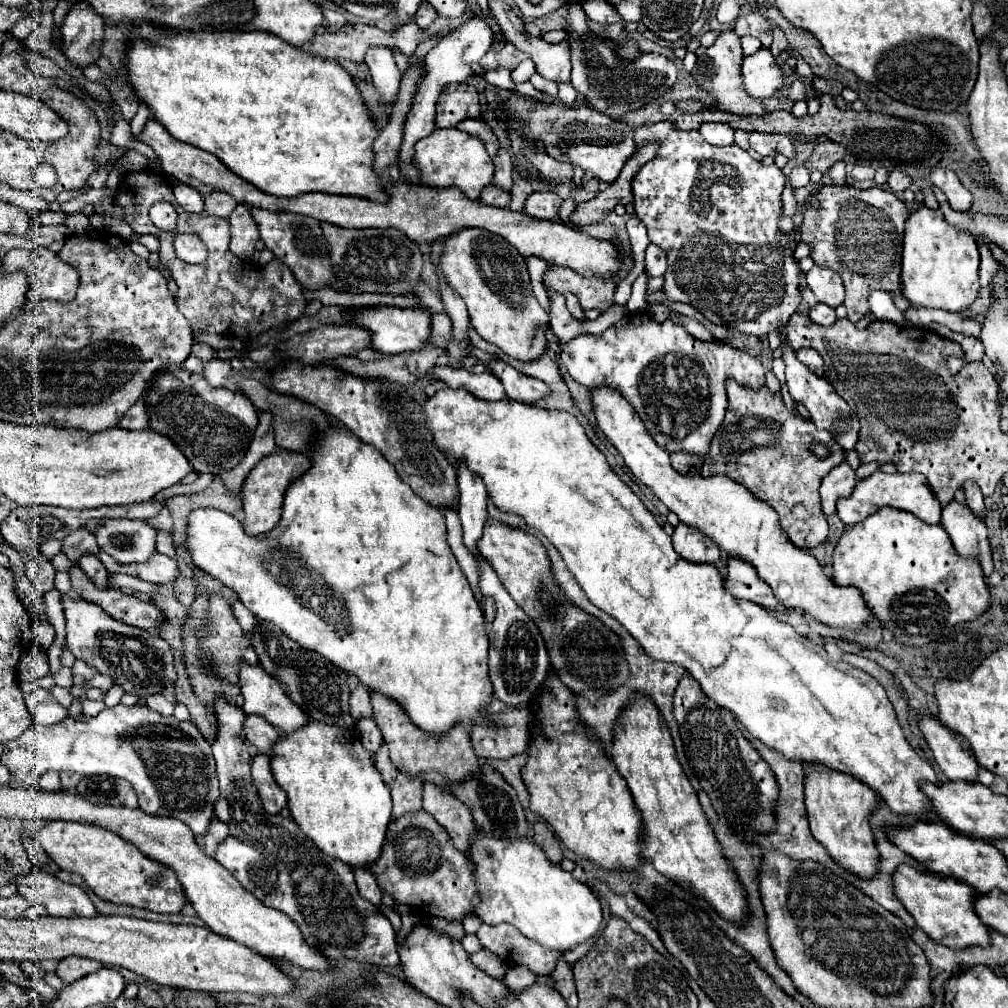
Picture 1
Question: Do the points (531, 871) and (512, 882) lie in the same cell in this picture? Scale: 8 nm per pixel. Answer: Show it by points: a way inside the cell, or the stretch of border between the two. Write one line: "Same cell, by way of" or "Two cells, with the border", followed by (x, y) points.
Same cell, by way of (523, 879)

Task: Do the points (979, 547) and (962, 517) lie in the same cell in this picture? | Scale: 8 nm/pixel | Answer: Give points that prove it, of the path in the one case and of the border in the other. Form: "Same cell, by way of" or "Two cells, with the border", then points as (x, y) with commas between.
Same cell, by way of (976, 548)

